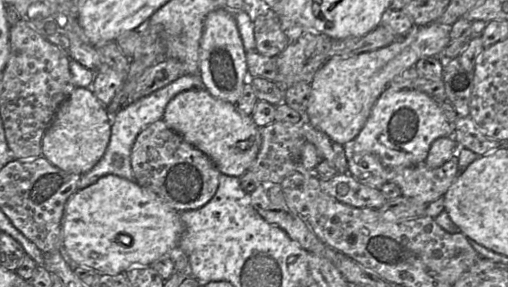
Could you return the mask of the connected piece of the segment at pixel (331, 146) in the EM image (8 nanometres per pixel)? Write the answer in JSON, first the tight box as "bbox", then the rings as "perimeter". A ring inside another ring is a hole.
{"bbox":[302,119,348,174],"perimeter":[[[308,119],[302,124],[306,141],[312,143],[322,160],[330,163],[339,174],[348,173],[348,162],[343,144],[333,141],[327,134],[314,128]]]}

